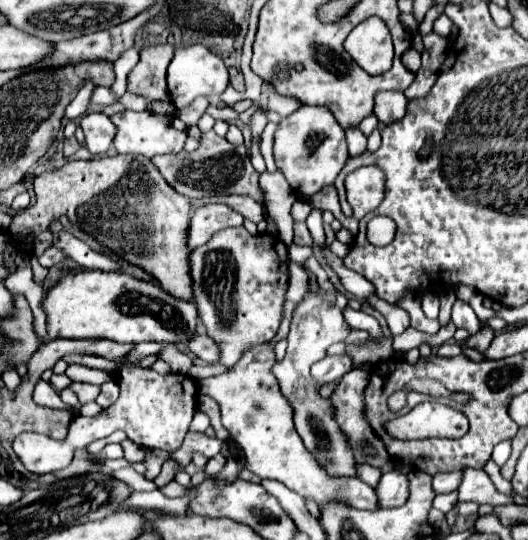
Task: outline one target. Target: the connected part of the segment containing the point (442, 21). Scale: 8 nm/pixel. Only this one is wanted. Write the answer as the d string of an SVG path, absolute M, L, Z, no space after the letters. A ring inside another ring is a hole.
M441 14L437 18L437 22L434 22L433 32L437 32L439 36L449 36L451 34L451 28L453 28L453 22L445 14Z

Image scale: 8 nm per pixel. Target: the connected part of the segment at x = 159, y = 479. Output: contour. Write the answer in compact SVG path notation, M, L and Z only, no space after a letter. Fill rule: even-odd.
M173 460L164 462L160 474L153 480L157 488L161 488L171 482L177 474L179 465Z

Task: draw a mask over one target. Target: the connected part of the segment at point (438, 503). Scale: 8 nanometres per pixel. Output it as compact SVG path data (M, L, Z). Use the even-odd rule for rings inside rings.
M457 490L444 495L442 500L441 495L436 495L436 497L433 500L433 507L440 510L444 514L447 514L451 509L454 508L454 506L458 502L457 499L458 499Z

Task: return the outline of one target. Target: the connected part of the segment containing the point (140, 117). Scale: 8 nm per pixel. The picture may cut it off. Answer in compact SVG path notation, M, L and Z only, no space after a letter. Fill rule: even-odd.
M123 112L111 116L113 124L117 126L117 136L115 136L115 148L119 154L139 154L139 144L143 144L147 150L157 152L157 154L171 154L171 152L181 152L185 138L187 138L187 126L177 118L177 116L159 116L151 112Z

